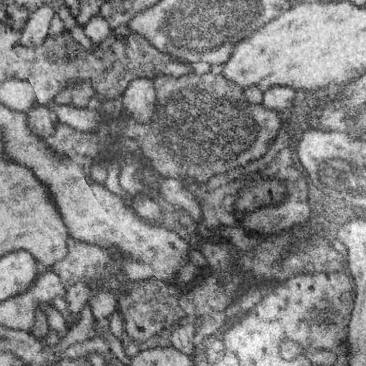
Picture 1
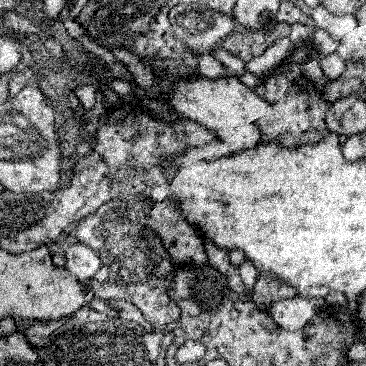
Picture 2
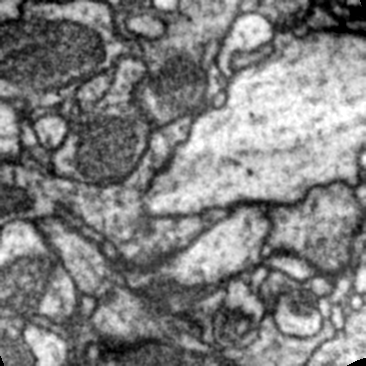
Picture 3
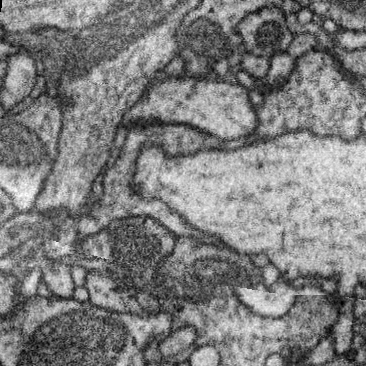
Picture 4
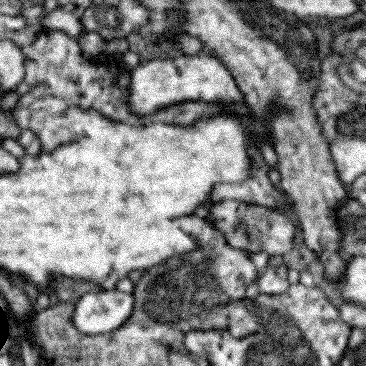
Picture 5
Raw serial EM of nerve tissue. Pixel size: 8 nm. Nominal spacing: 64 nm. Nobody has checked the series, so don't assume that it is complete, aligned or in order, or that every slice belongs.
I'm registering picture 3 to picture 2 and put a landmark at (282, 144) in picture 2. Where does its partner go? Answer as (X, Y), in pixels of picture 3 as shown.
(302, 192)

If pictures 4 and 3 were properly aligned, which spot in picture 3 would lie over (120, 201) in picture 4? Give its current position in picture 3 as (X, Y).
(102, 198)

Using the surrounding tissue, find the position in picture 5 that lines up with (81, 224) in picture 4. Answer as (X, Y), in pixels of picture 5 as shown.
(291, 204)

